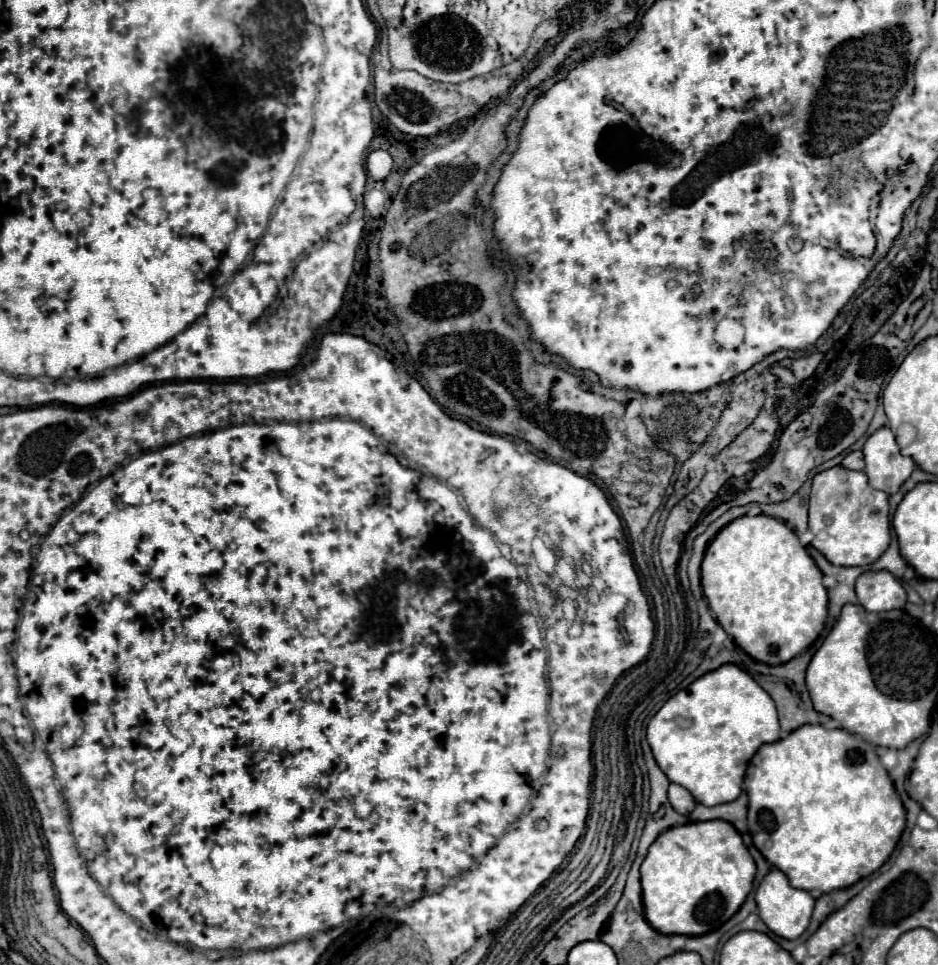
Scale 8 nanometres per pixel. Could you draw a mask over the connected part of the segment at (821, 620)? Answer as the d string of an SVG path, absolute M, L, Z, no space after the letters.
M743 515L709 543L701 563L701 587L717 623L733 643L765 665L783 665L807 649L827 619L823 573L797 535L769 515Z

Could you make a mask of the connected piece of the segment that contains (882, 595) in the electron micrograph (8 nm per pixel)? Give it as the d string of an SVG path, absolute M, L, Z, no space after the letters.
M867 571L855 583L855 595L869 613L903 609L907 593L889 571Z

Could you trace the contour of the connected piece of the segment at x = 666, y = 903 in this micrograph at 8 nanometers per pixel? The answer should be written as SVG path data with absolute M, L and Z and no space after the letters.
M727 821L677 825L661 833L641 865L643 915L663 935L703 935L729 921L751 891L755 861Z

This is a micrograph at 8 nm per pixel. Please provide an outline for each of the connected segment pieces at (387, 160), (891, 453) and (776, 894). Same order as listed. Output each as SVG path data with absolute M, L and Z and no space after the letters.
M377 149L377 151L371 151L369 155L367 155L367 173L373 177L373 179L377 179L377 181L383 181L383 179L387 179L389 177L389 173L391 173L391 169L393 169L393 159L391 159L391 155L387 153L387 151L383 151L383 149Z
M889 427L877 429L863 447L865 473L873 489L893 495L909 479L915 469L911 457L903 457Z
M771 869L765 879L761 881L757 893L755 893L755 901L757 901L757 909L759 909L759 917L763 919L763 923L777 935L783 939L797 939L811 921L811 913L815 907L815 899L803 891L803 889L795 889L789 885L787 877L779 871L779 869Z

